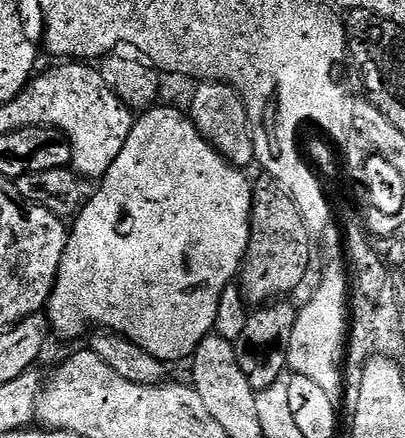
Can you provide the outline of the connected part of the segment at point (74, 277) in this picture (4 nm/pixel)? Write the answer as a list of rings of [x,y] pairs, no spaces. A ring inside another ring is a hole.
[[[153,107],[143,115],[135,118],[130,135],[126,139],[126,147],[118,154],[118,159],[110,163],[110,171],[99,178],[96,194],[89,196],[80,206],[79,213],[71,222],[68,231],[66,251],[62,255],[60,270],[56,276],[56,286],[46,306],[46,316],[53,334],[56,333],[66,340],[72,341],[84,332],[95,327],[100,331],[118,333],[121,337],[130,339],[142,351],[150,351],[154,359],[165,363],[191,358],[196,348],[202,343],[204,337],[215,330],[216,317],[222,308],[220,300],[228,289],[228,284],[237,280],[240,265],[244,262],[246,247],[250,239],[250,219],[252,218],[252,186],[251,180],[244,178],[241,170],[235,169],[216,148],[207,141],[192,122],[191,116],[185,110],[169,107]]]

